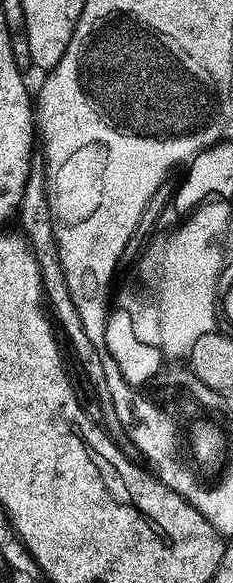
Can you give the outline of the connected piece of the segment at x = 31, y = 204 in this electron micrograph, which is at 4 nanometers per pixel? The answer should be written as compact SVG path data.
M32 169L31 175L27 177L23 199L17 211L18 222L20 226L18 229L21 231L22 237L26 238L28 246L31 247L33 256L37 260L37 268L41 272L41 280L43 281L43 297L49 307L50 317L57 323L65 342L65 337L67 337L67 342L71 345L76 360L79 361L78 369L89 380L89 384L93 388L95 406L97 411L99 410L99 414L97 413L98 421L103 429L107 431L107 435L110 436L112 442L117 444L119 451L130 462L142 463L145 456L141 452L141 448L137 448L134 438L127 435L125 428L121 428L121 420L117 420L117 408L113 408L113 396L109 396L109 383L105 380L105 371L101 360L97 357L97 351L93 349L93 340L89 338L84 325L81 324L81 316L77 316L77 304L73 304L73 296L69 296L69 284L65 284L63 261L59 255L59 245L53 232L53 220L51 219L51 209L47 200L47 186L42 169Z

